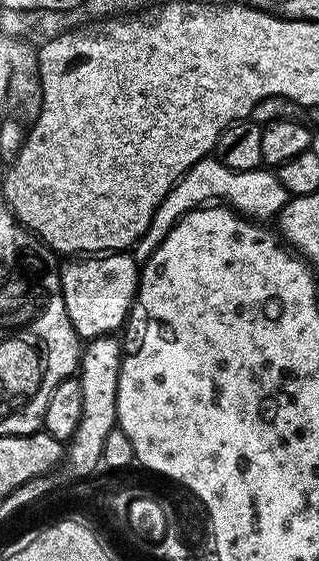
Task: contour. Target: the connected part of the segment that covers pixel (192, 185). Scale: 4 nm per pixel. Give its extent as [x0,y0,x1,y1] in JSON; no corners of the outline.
[134,159,290,259]

